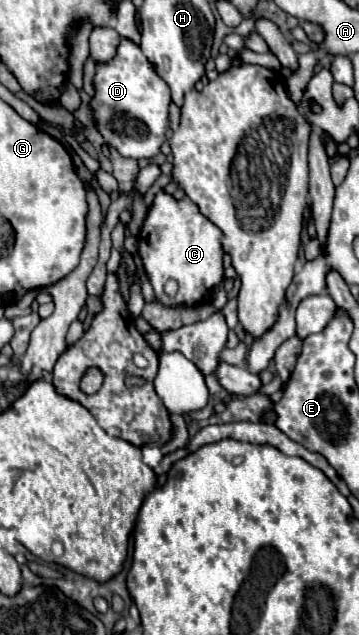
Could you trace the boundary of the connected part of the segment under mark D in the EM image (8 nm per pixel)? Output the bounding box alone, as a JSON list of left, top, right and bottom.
[89,37,171,159]

